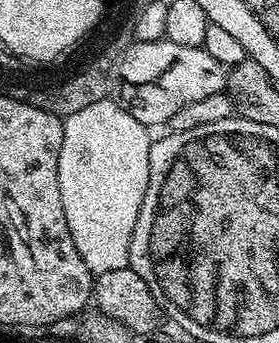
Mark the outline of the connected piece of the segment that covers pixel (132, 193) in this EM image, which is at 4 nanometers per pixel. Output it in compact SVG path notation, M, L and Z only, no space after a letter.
M112 98L93 102L90 106L83 107L76 113L64 116L64 133L62 134L62 150L58 154L58 186L62 194L62 210L66 210L66 222L70 226L70 234L74 238L74 246L78 246L78 254L82 254L82 260L94 274L106 270L122 270L129 267L128 255L130 254L130 242L134 234L134 226L138 222L138 214L142 206L142 198L146 198L146 186L150 178L150 150L152 149L153 137L148 136L149 129L134 113L128 111L123 103L116 104Z

